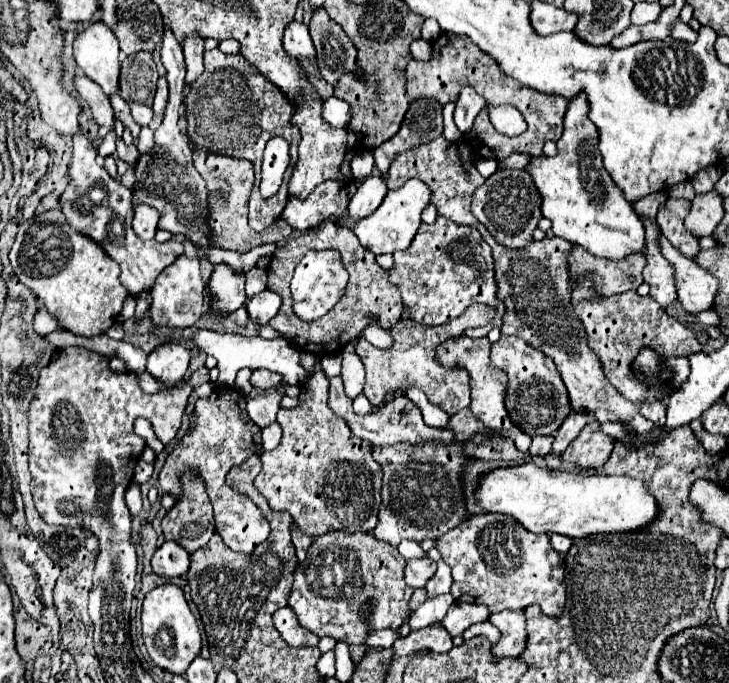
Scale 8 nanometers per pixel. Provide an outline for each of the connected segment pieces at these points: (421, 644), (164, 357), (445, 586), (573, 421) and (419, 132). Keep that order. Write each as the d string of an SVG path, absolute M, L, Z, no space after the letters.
M432 623L424 629L418 629L418 631L410 631L408 637L404 639L398 639L394 645L392 645L392 651L394 651L394 659L396 657L406 657L406 655L412 655L416 651L440 651L440 653L446 653L452 649L452 637L448 635L448 631L444 629L442 623Z
M164 343L148 353L148 373L164 383L178 383L188 369L188 349L180 343Z
M438 561L438 571L436 571L434 577L426 583L428 597L436 597L436 595L442 595L442 593L450 593L450 585L452 585L452 575L450 575L448 563Z
M570 413L568 419L558 429L558 433L554 435L556 439L554 439L554 445L552 445L552 453L554 455L564 453L564 449L576 439L576 435L584 429L586 423L588 423L588 415L586 413Z
M434 99L414 101L404 117L400 131L392 139L384 141L374 149L376 167L380 169L382 175L386 175L390 163L400 151L408 151L414 145L418 147L422 143L430 143L432 139L442 135L442 131L444 131L442 105Z

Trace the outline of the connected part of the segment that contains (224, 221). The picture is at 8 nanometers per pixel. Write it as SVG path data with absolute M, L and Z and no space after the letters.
M194 149L194 165L210 189L208 223L212 227L212 245L216 245L220 249L232 249L238 253L246 253L264 243L280 243L292 233L292 227L284 219L276 221L274 225L270 225L266 231L260 231L260 233L248 225L248 195L250 195L252 183L254 183L254 171L252 171L250 161L232 159L232 157Z

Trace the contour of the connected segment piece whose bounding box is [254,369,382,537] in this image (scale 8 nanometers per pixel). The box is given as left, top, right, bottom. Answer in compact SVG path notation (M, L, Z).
M318 369L318 371L314 373L314 377L312 377L308 383L302 385L300 401L302 401L302 403L300 403L298 407L294 407L294 409L280 409L280 411L278 411L278 423L280 423L280 427L282 427L282 441L280 441L280 445L278 445L276 449L272 449L272 451L262 451L262 453L260 453L262 469L260 469L258 477L254 479L256 489L266 497L268 505L272 507L272 511L288 511L288 513L292 515L292 519L296 521L296 525L298 525L306 535L318 537L318 535L324 535L324 533L328 533L328 531L348 531L348 533L356 533L356 531L368 533L368 531L372 531L372 529L376 527L376 523L378 523L380 485L382 485L382 467L372 459L372 445L364 443L364 439L356 439L356 437L352 435L352 431L348 429L348 425L346 425L340 417L336 417L336 415L330 411L330 407L326 405L326 401L328 401L328 377L324 375L322 369Z

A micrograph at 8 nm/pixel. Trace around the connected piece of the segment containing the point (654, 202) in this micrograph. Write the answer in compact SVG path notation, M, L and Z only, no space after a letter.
M660 191L660 193L652 193L652 195L644 197L644 199L640 199L638 203L634 203L634 211L636 211L638 215L648 215L650 219L654 219L660 203L666 201L666 199L668 199L668 195L664 195L662 191Z

